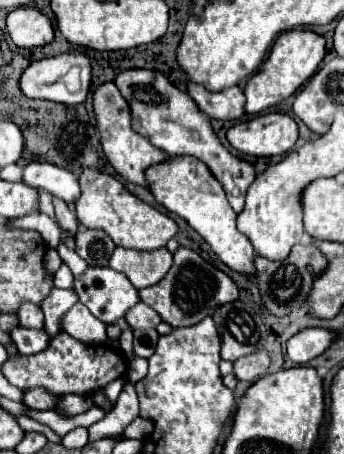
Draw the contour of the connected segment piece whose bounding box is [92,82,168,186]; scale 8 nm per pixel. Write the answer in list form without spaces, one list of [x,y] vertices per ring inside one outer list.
[[[104,82],[100,84],[94,94],[92,94],[92,104],[94,104],[94,116],[96,116],[96,128],[100,132],[100,144],[104,148],[104,154],[108,158],[108,162],[112,164],[112,168],[126,178],[128,182],[146,186],[144,180],[144,170],[150,164],[158,164],[162,160],[168,158],[168,154],[164,154],[160,148],[154,148],[144,136],[136,134],[130,128],[130,108],[126,104],[126,100],[122,98],[122,94],[118,92],[114,82]]]

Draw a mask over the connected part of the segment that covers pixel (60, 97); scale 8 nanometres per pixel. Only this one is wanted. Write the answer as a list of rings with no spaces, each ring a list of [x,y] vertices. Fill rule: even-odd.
[[[68,52],[68,54],[58,54],[50,58],[42,58],[32,62],[20,76],[20,90],[28,98],[40,98],[40,100],[52,100],[52,102],[62,102],[62,104],[82,104],[86,100],[88,88],[90,88],[90,60],[82,52]]]

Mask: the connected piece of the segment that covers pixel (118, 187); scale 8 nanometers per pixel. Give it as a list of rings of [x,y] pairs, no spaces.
[[[86,168],[78,178],[78,182],[82,188],[82,196],[76,200],[76,216],[80,224],[84,224],[86,228],[104,230],[114,240],[116,246],[150,252],[150,250],[164,248],[166,242],[176,236],[178,226],[170,216],[158,212],[156,208],[132,196],[116,178]]]

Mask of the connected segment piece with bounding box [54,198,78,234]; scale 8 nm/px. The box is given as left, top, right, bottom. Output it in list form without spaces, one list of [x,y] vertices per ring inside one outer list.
[[[54,198],[54,210],[56,210],[56,220],[62,228],[66,228],[68,232],[76,234],[76,228],[78,228],[78,222],[74,218],[74,214],[68,210],[68,204],[60,198]]]

